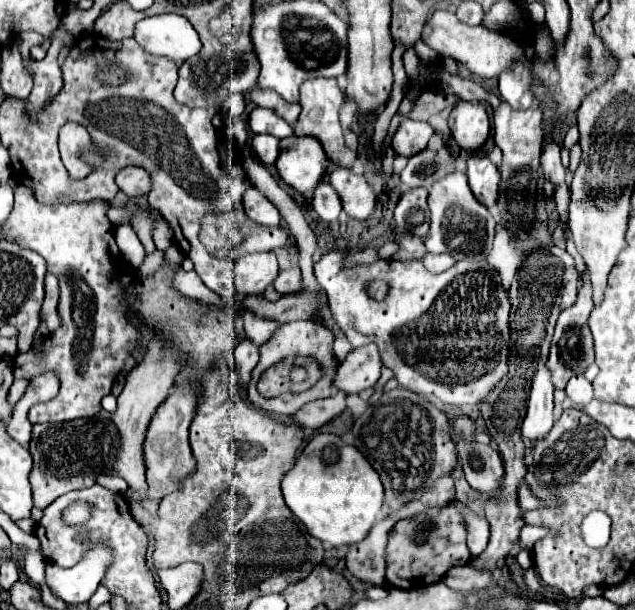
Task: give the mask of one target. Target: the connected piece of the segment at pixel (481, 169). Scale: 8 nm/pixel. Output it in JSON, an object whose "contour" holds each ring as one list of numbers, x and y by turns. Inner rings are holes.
{"contour":[[472,155,468,159,468,183,474,193,474,197,486,205,494,207,498,201,498,185,500,185,500,171,498,167,488,159,480,155]]}

